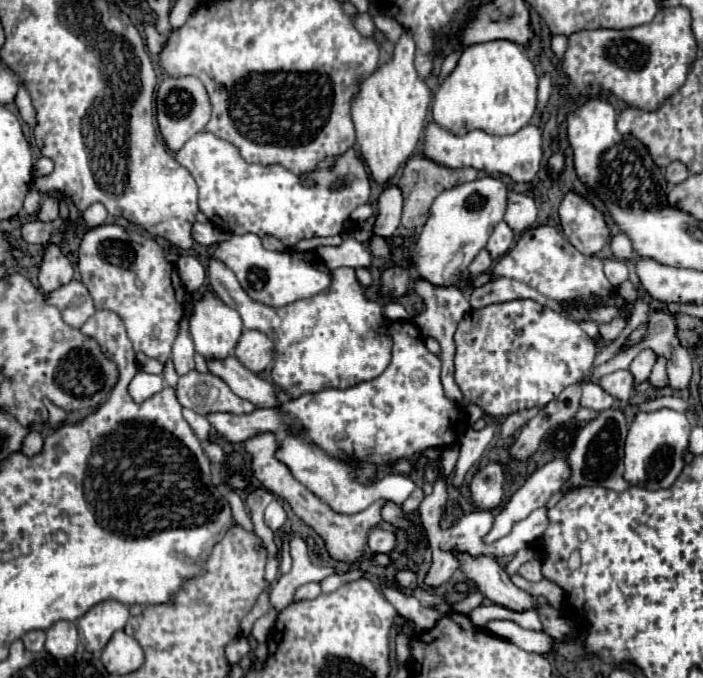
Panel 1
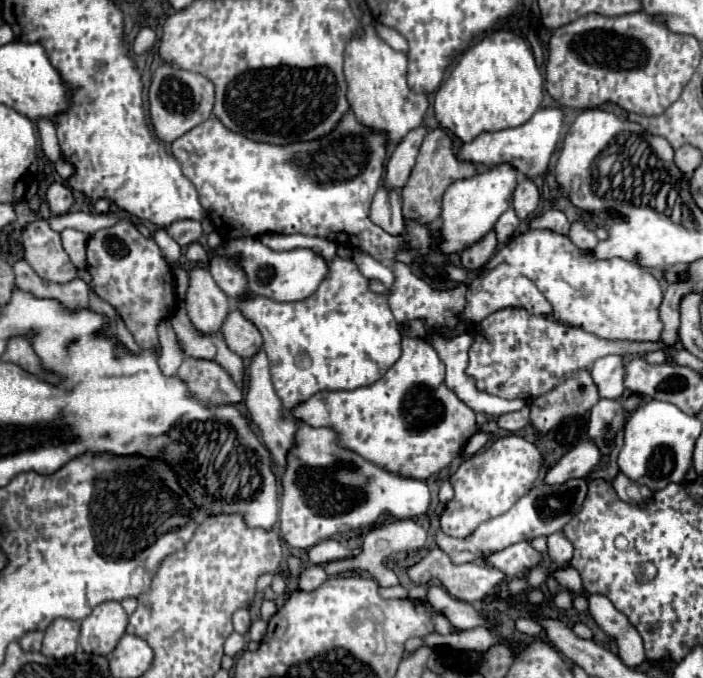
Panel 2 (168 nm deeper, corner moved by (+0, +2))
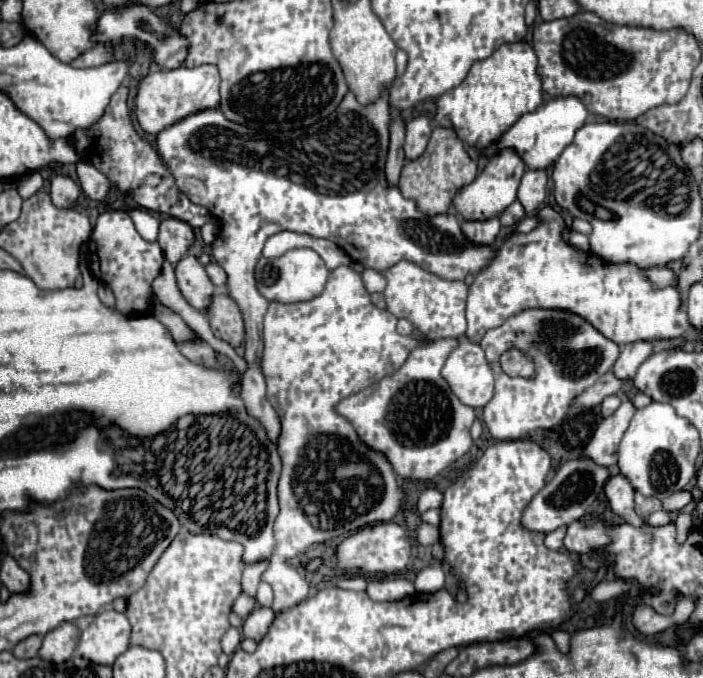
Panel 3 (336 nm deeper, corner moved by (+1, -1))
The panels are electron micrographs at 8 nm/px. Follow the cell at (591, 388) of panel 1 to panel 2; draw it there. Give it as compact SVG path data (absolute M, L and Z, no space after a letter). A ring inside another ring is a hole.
M603 356L591 366L591 378L601 398L621 398L623 386L623 360L621 356Z

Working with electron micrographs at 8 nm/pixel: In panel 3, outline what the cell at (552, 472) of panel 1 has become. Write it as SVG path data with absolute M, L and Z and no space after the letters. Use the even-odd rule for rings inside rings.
M630 399L624 401L616 409L614 415L606 417L598 425L598 429L596 429L590 445L586 447L584 455L586 457L594 457L594 461L598 461L598 465L614 467L616 461L618 461L618 443L620 443L624 431L628 429L628 423L630 423L634 413L636 413L634 403Z

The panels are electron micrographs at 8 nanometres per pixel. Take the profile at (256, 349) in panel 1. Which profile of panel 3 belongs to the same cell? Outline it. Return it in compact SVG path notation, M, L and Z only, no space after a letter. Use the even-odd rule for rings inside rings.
M226 293L212 295L212 301L206 309L210 327L218 339L228 341L232 347L238 347L244 341L244 321L238 305Z

